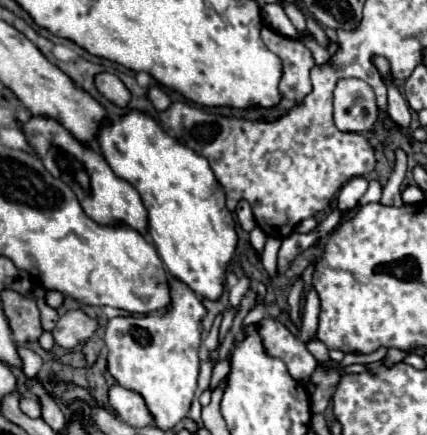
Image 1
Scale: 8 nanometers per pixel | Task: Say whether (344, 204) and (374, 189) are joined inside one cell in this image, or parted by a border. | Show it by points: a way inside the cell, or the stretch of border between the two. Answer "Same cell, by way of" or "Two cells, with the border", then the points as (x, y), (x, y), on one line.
Two cells, with the border (356, 207), (356, 205), (359, 203), (359, 200), (361, 199), (361, 196), (365, 194), (367, 188), (369, 188), (370, 180)

